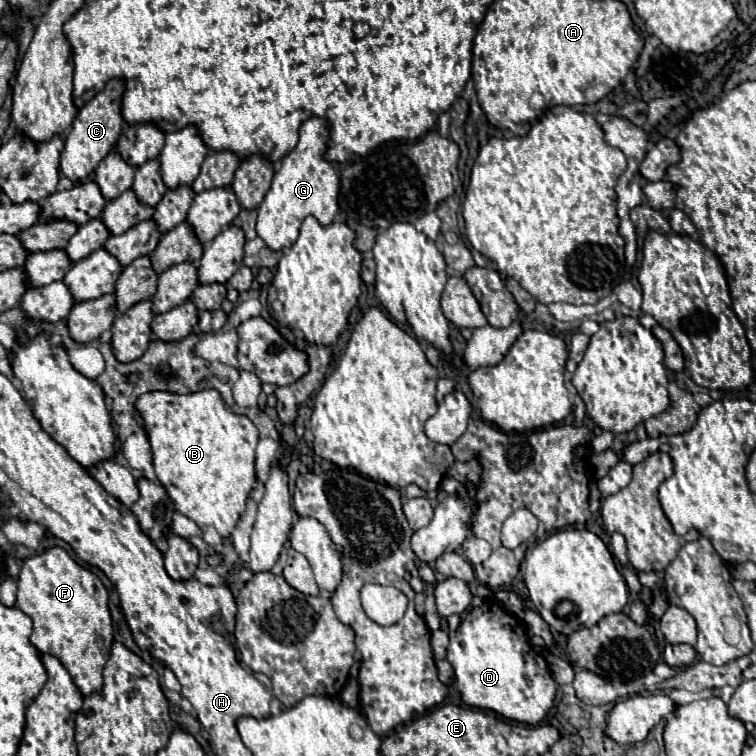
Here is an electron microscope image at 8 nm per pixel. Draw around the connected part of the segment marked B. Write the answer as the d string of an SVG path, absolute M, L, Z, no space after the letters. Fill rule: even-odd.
M199 390L191 394L147 392L135 402L135 410L143 420L147 440L153 450L153 468L159 484L171 496L175 508L191 518L199 528L213 526L223 538L229 538L235 524L245 514L247 500L257 486L255 446L259 432L247 416L237 416L223 404L217 390Z

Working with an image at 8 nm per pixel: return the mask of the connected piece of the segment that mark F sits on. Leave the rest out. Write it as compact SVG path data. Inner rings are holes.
M49 548L43 554L23 562L17 584L17 608L33 620L31 644L41 654L55 656L67 668L83 696L99 692L99 688L103 688L103 666L111 654L113 644L113 622L107 608L107 590L103 582L91 570L83 570L63 548Z

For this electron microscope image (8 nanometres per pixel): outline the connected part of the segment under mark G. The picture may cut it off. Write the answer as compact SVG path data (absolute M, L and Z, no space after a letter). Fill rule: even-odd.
M323 118L305 120L299 128L297 146L277 166L273 184L257 210L259 212L257 236L273 252L289 248L297 240L299 226L305 216L315 216L319 224L329 226L339 210L339 206L337 206L339 176L337 176L335 168L329 162L325 162L325 158L323 158L323 152L327 148L327 138L329 138L329 128Z

